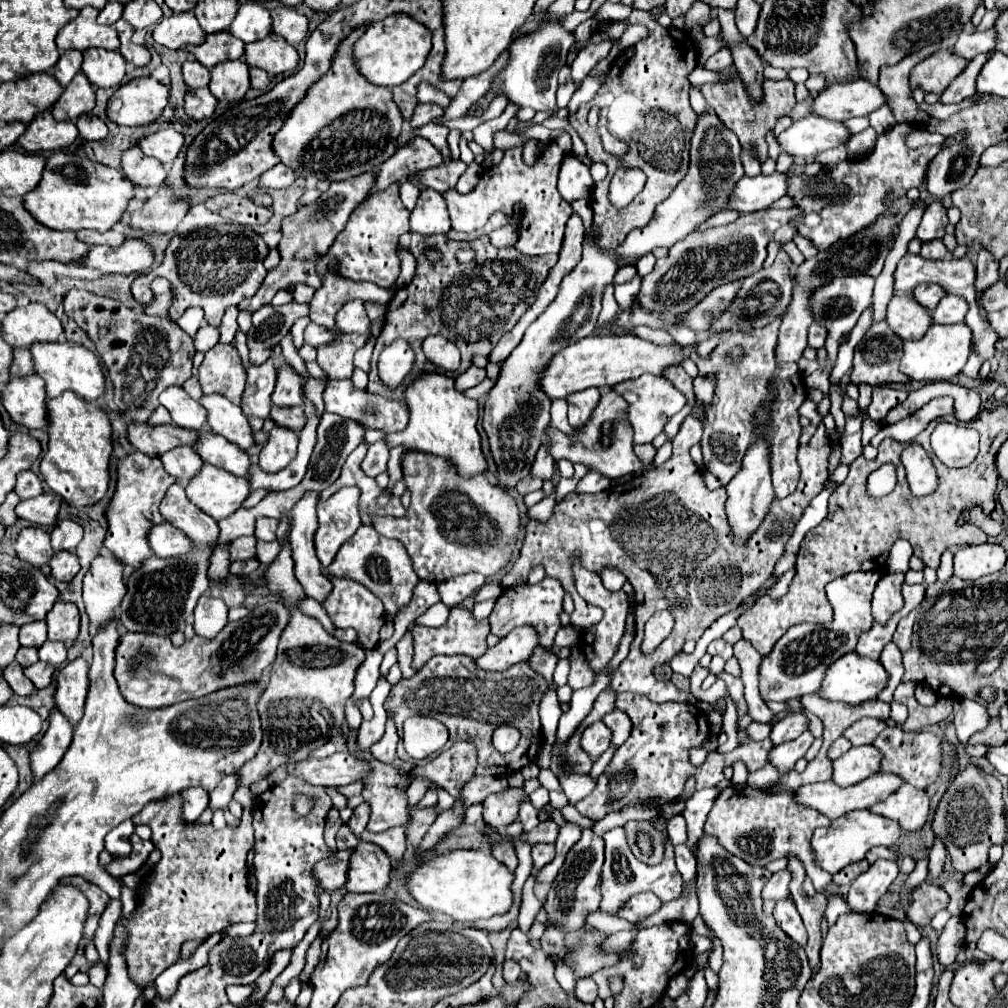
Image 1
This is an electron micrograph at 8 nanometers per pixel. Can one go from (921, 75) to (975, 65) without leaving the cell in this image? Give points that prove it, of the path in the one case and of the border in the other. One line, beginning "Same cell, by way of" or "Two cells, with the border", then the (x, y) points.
Two cells, with the border (941, 96), (945, 92), (945, 89), (947, 89), (947, 87), (949, 87), (949, 85), (965, 70), (965, 67), (969, 64), (969, 60)

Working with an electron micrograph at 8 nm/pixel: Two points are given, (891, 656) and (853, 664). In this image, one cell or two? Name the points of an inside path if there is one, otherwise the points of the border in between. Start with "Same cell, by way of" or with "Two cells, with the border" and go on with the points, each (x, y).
Two cells, with the border (878, 699), (877, 697), (881, 691), (888, 686), (890, 677), (879, 660)

